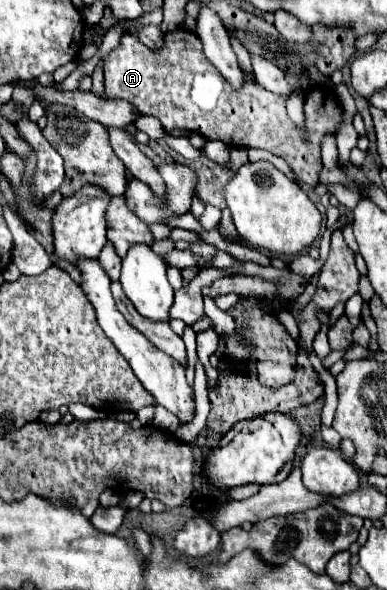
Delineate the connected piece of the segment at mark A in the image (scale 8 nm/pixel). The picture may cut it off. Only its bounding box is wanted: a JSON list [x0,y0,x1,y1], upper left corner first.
[102,27,344,187]

